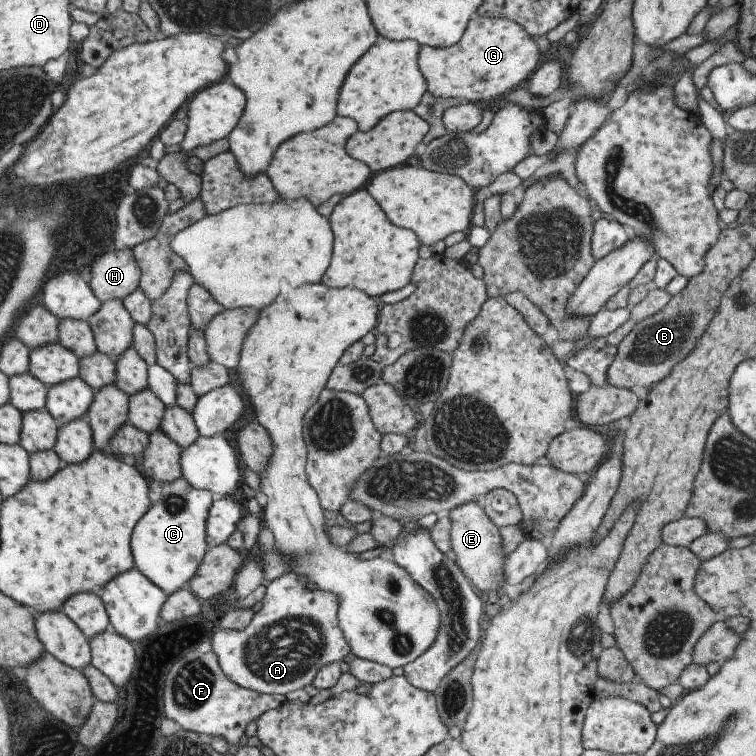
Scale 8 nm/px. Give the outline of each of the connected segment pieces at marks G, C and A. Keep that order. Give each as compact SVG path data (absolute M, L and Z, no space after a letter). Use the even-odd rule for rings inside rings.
M475 14L456 44L442 48L421 47L417 65L425 78L426 92L435 98L478 104L523 85L541 64L540 54L538 42L513 20Z
M182 477L161 484L159 500L135 524L130 535L130 550L135 570L157 586L166 596L186 587L207 552L205 522L215 496L192 488Z
M281 574L269 582L261 598L261 608L253 613L243 630L220 629L213 634L211 652L215 654L219 668L227 678L231 678L237 686L257 694L284 696L299 688L306 689L321 666L329 662L342 663L349 654L349 646L337 626L337 596L321 590L310 590L309 587L305 584L305 578L299 578L299 574Z

